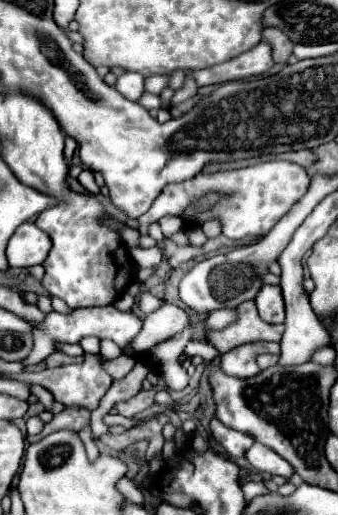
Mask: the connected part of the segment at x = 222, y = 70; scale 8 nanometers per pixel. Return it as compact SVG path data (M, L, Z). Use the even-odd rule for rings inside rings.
M259 43L253 49L241 53L235 59L229 59L221 65L213 65L201 71L193 71L195 81L199 87L205 85L219 85L227 81L237 81L237 79L249 79L249 77L259 77L265 75L273 67L271 59L271 47L267 43Z

